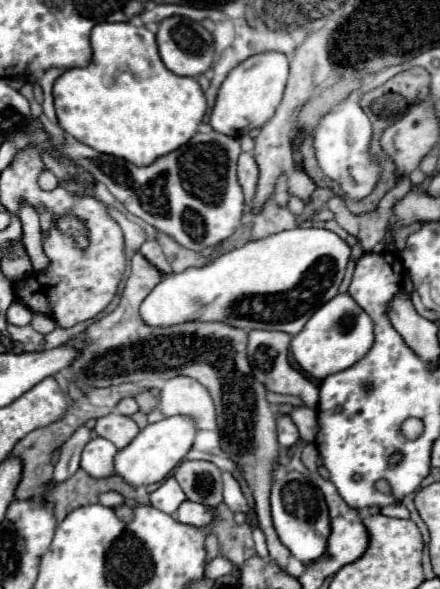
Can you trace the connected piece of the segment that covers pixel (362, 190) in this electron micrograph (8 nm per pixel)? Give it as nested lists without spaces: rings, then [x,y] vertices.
[[[349,95],[337,107],[333,107],[315,127],[315,155],[319,167],[327,177],[337,181],[347,197],[363,199],[369,195],[379,179],[379,165],[367,155],[371,143],[371,123],[369,117],[359,109],[359,95]]]

